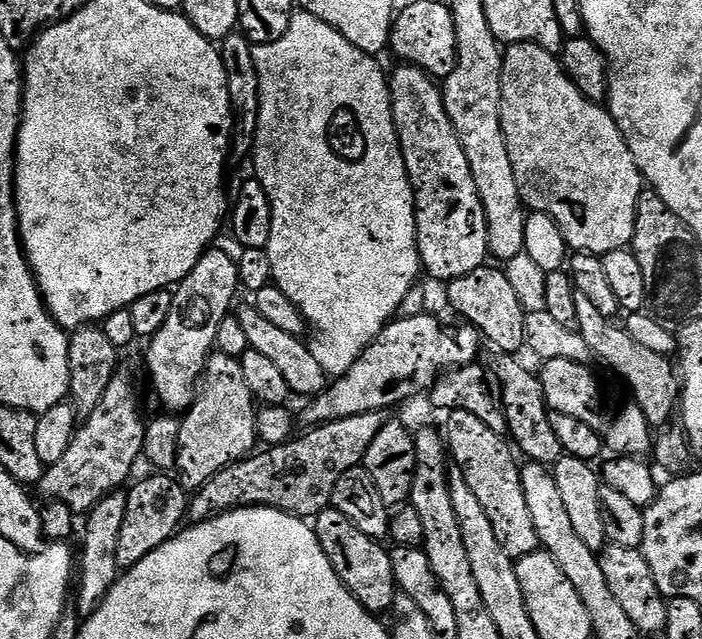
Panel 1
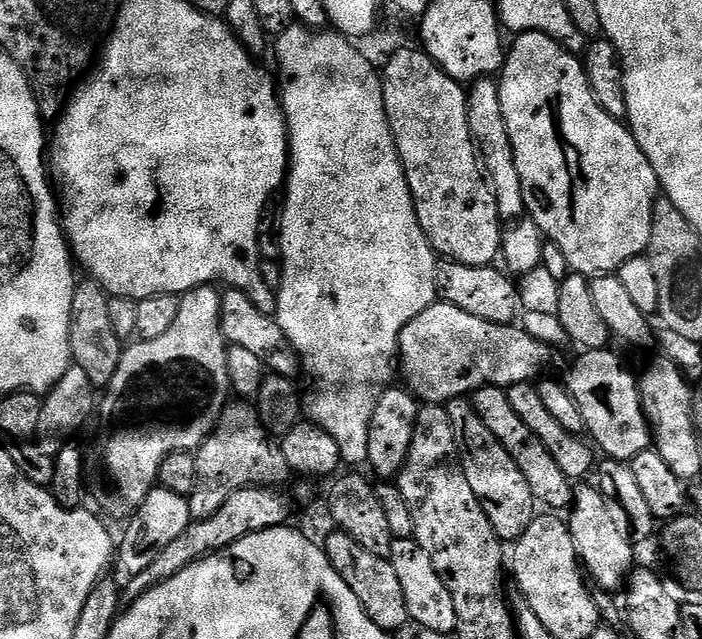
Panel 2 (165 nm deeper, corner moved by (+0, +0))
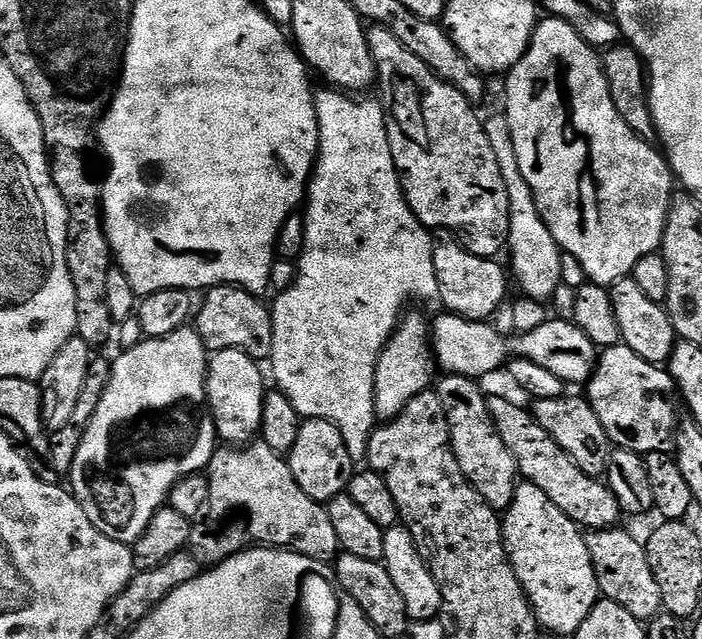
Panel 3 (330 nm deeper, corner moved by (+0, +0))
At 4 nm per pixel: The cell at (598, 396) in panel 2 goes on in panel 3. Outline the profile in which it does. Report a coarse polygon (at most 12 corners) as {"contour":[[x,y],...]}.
{"contour":[[623,342],[586,398],[616,448],[675,453],[678,389]]}

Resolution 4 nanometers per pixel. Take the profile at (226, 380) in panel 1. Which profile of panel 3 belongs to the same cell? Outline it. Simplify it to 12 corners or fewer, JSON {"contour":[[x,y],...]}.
{"contour":[[263,442],[217,447],[191,551],[341,551],[323,503]]}

